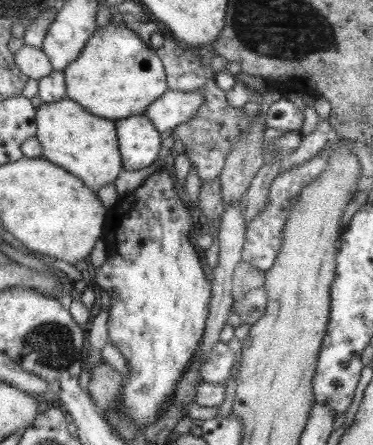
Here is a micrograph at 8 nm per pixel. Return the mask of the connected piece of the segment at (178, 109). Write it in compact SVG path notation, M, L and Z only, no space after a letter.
M166 89L162 96L147 105L141 113L160 133L168 133L178 124L194 117L197 107L203 104L203 96L197 91L182 93Z

